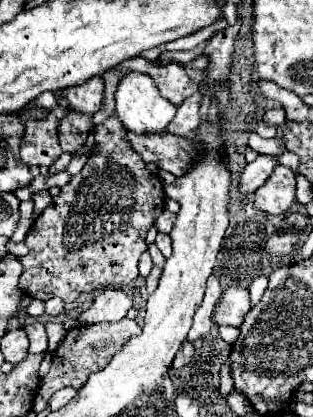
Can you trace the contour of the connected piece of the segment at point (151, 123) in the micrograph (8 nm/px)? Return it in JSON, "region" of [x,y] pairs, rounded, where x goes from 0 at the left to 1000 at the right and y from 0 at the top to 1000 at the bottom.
{"region":[[[406,175],[374,209],[367,242],[374,281],[425,319],[534,319],[534,305],[565,271],[565,257],[508,228],[508,213],[495,209],[489,189],[463,175]]]}

